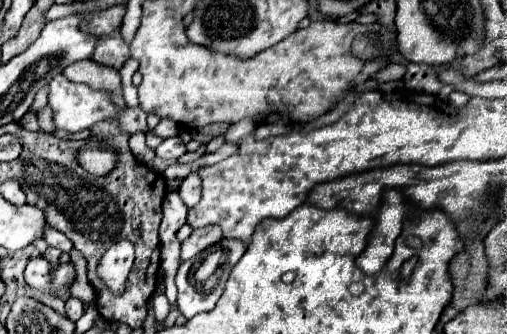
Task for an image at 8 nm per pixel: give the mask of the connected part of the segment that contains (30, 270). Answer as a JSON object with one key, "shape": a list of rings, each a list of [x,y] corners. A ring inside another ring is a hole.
{"shape":[[[42,256],[34,258],[26,266],[26,284],[42,294],[58,296],[64,288],[70,288],[74,282],[76,270],[72,262],[52,268],[50,262]]]}

